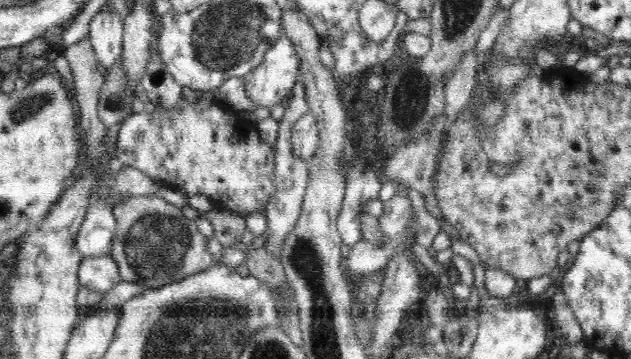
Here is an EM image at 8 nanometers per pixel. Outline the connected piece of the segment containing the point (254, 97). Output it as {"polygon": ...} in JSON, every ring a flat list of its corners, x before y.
{"polygon":[[282,36,257,67,241,77,246,95,257,107,270,109,285,103,300,74,301,62,297,56,295,45]]}

